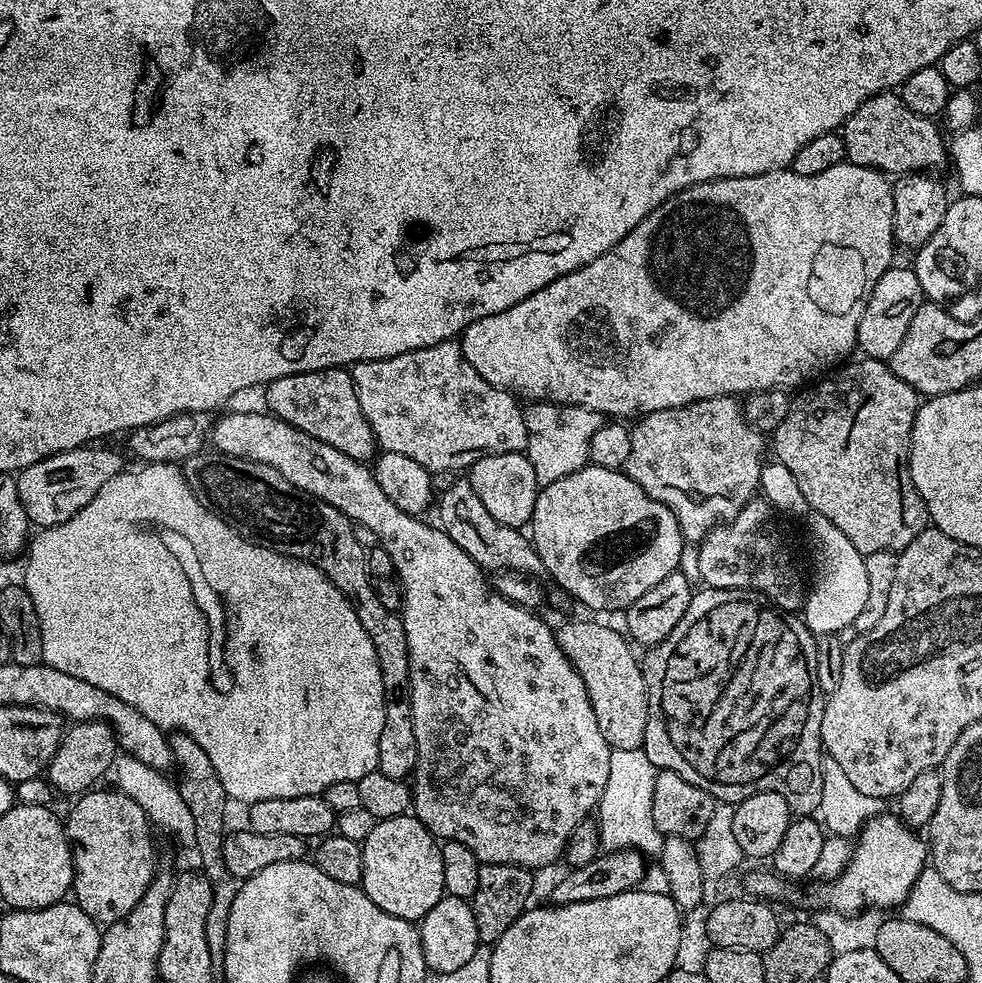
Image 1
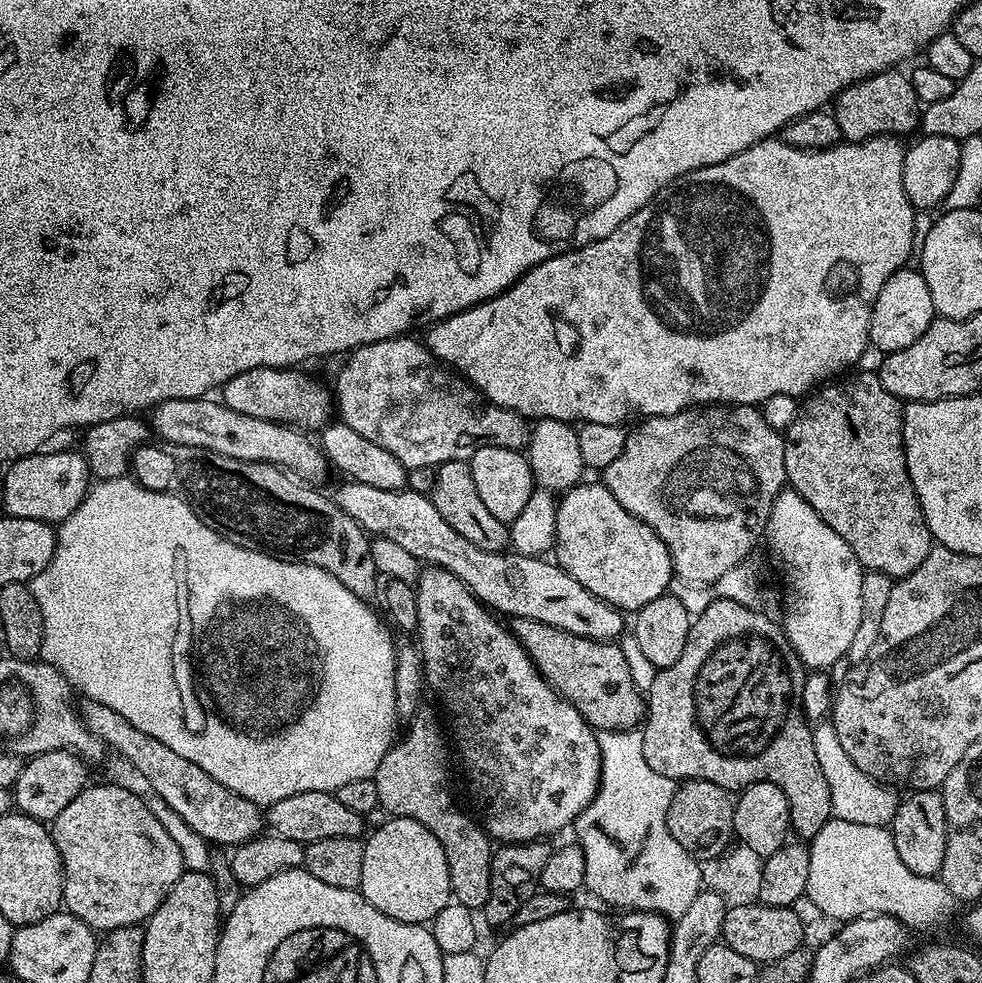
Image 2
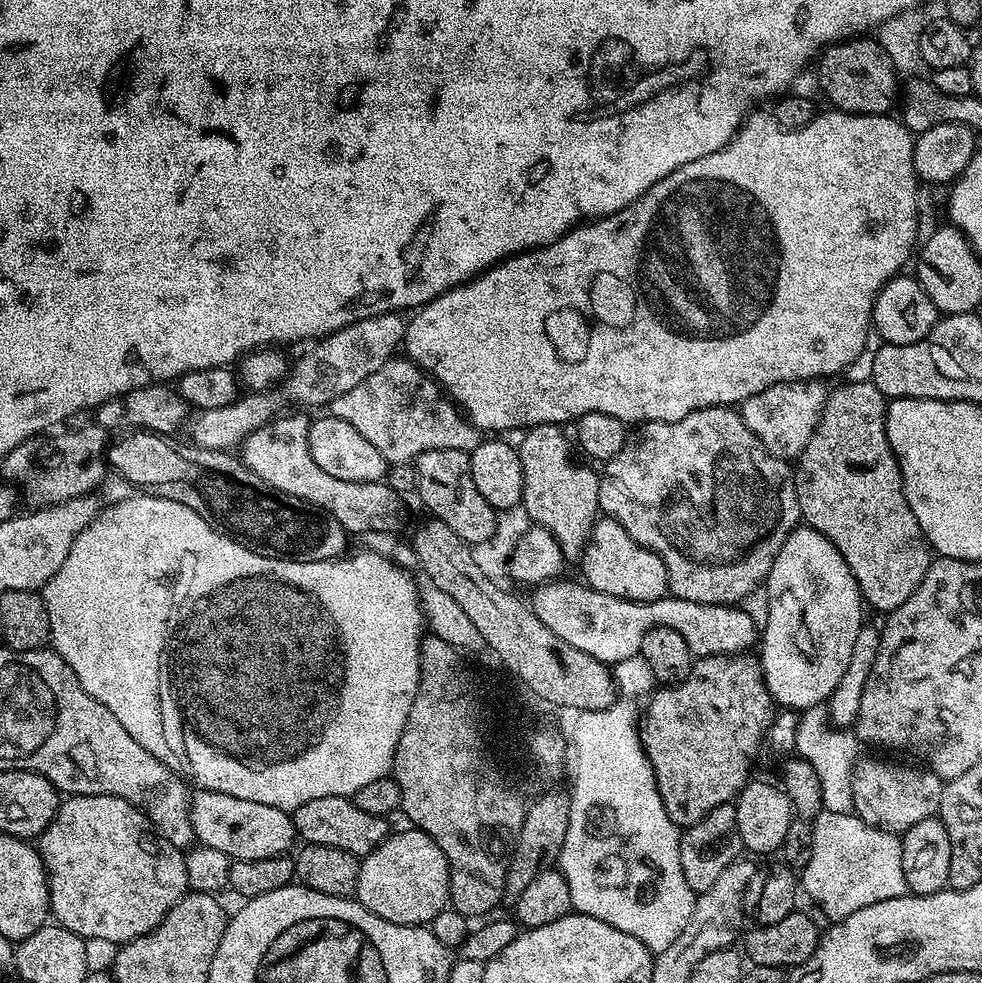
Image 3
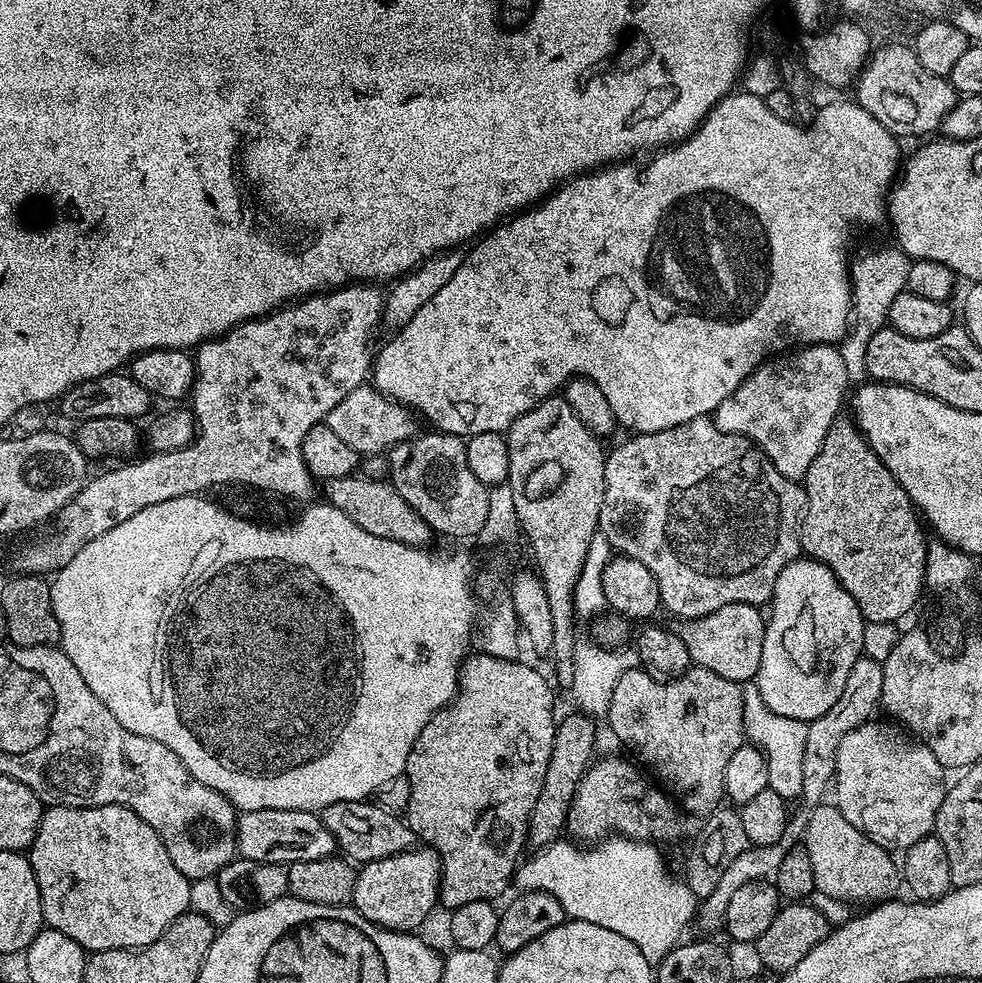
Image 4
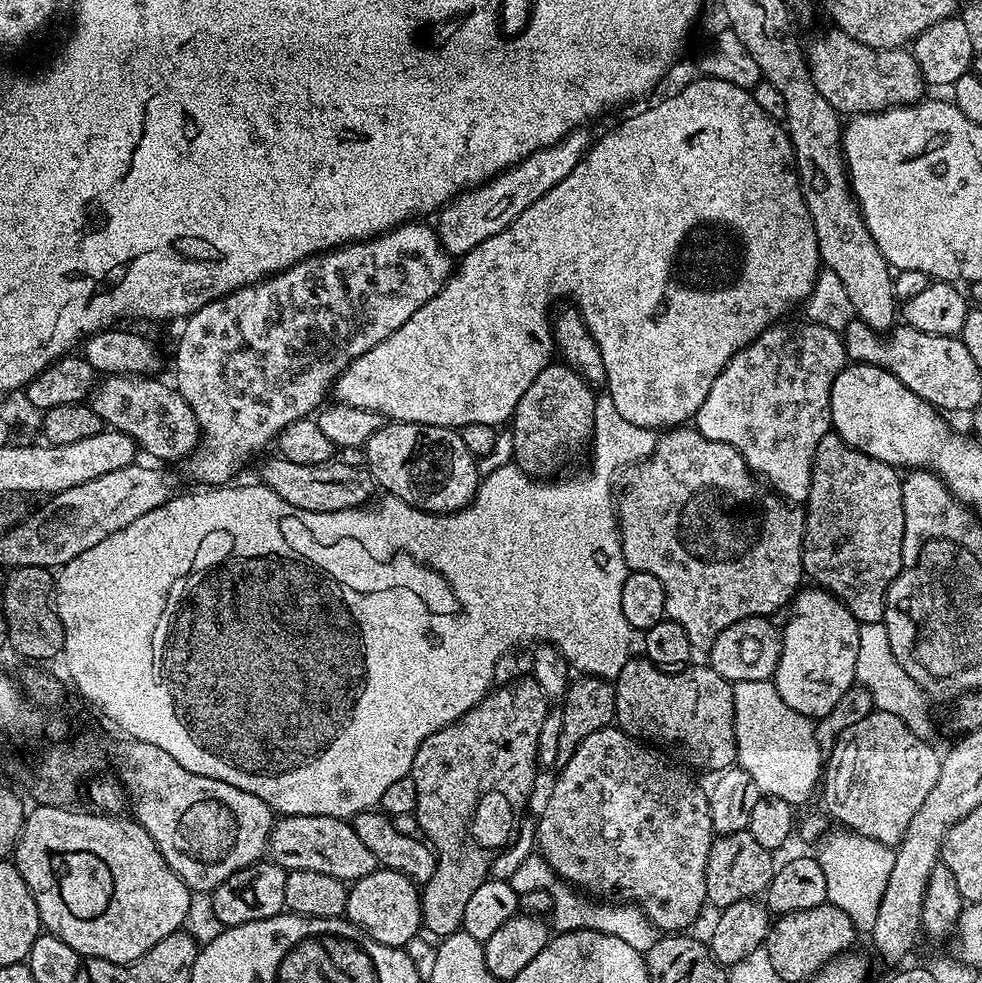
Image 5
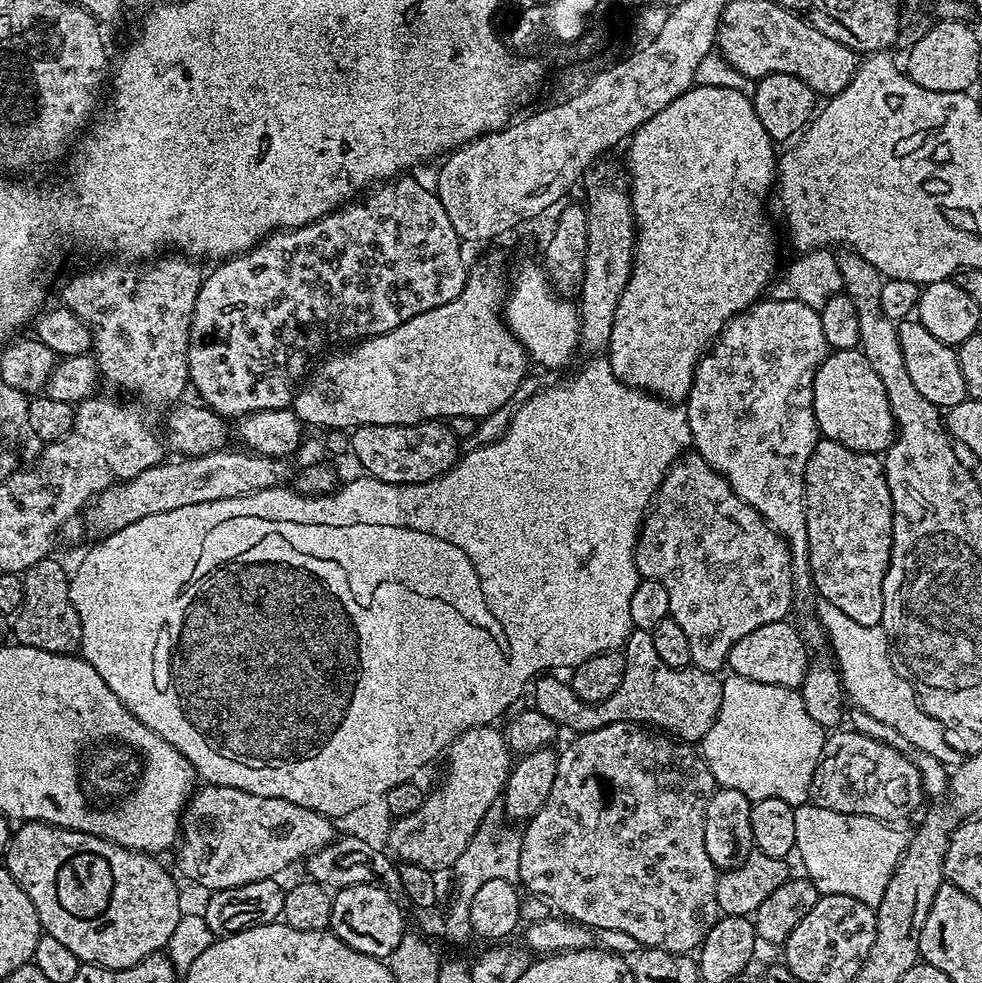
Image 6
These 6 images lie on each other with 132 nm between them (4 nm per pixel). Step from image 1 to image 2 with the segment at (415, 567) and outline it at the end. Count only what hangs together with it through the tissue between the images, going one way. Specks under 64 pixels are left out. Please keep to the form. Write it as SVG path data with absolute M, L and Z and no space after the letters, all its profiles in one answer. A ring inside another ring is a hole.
M174 398L164 400L157 404L150 412L150 428L156 432L161 441L166 444L177 444L178 446L198 446L210 450L214 454L226 454L226 458L238 458L249 460L259 464L275 464L287 470L293 477L304 482L316 482L312 480L324 480L330 472L330 465L323 451L315 443L307 440L305 433L299 427L289 426L283 422L274 420L263 420L246 414L238 414L238 410L230 410L219 399L201 398ZM428 566L419 574L414 587L416 589L416 601L418 602L418 614L416 615L416 632L418 647L422 657L422 674L426 684L436 691L442 707L448 711L448 720L452 723L450 736L456 739L456 748L460 751L460 760L464 763L464 772L468 775L468 792L480 811L479 823L485 832L492 837L493 841L505 844L525 844L531 840L544 840L552 838L555 832L560 832L564 827L575 825L576 820L590 806L590 802L596 797L600 788L600 747L598 746L598 732L592 725L578 714L578 710L566 698L562 698L553 688L548 685L544 675L536 669L532 659L526 654L526 650L518 642L511 627L499 624L501 621L485 605L481 604L472 594L472 589L460 581L454 574L450 574L444 568Z

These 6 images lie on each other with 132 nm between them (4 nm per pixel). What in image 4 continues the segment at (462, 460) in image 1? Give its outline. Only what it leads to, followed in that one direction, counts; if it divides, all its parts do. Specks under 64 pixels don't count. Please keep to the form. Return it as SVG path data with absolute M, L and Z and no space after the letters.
M365 382L358 390L350 390L334 410L330 410L327 424L342 442L354 446L354 450L364 456L375 456L387 453L395 444L400 444L404 440L411 440L417 435L417 417L412 409L399 404L397 400L391 400L389 396L384 396L371 383Z

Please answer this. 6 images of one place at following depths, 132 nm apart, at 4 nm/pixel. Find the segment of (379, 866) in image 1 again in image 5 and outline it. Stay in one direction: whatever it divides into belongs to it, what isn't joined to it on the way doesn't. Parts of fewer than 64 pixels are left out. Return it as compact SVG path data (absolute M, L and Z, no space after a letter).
M380 866L349 887L344 916L378 942L404 948L422 932L420 893L421 889L410 878L406 878L406 874Z

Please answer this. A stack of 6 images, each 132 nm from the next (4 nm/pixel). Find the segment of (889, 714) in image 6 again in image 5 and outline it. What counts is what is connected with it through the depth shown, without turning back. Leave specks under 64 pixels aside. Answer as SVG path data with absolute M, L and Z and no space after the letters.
M863 625L860 633L858 662L855 664L856 681L871 694L877 711L898 716L920 738L931 739L932 718L928 714L929 699L917 683L906 674L890 652L889 638L884 627Z

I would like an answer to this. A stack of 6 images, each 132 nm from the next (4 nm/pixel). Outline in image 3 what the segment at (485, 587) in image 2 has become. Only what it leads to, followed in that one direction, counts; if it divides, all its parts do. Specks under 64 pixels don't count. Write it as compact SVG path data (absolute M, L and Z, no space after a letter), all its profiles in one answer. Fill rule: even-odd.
M281 414L266 426L254 430L246 436L242 443L242 459L244 465L258 478L270 482L274 490L286 490L286 494L294 494L298 498L306 498L306 502L314 502L314 506L322 506L350 534L356 532L392 532L400 524L401 497L387 482L342 482L342 478L334 478L321 470L318 462L310 458L310 442L308 441L309 417L304 414ZM564 579L549 580L531 589L530 603L534 614L538 614L538 618L542 618L558 638L570 642L570 646L577 650L586 650L586 654L609 666L639 656L642 638L646 638L652 628L678 630L696 658L744 654L758 640L758 620L743 612L740 606L690 602L671 594L659 596L656 600L623 600L602 594L583 582L571 584Z

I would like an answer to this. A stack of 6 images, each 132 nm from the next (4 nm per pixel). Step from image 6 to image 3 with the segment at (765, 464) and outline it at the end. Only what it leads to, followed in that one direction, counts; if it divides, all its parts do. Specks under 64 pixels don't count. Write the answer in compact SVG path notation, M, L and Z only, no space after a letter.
M823 379L795 380L782 382L746 398L739 405L740 417L746 426L770 450L770 454L779 456L782 460L795 461L802 454L806 442L814 434L820 421L820 412L830 391L829 385Z

